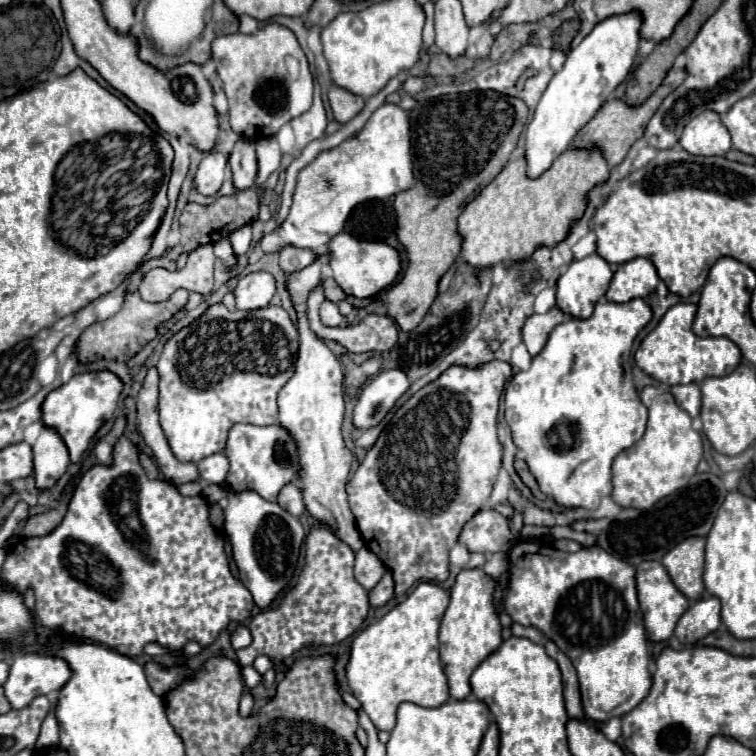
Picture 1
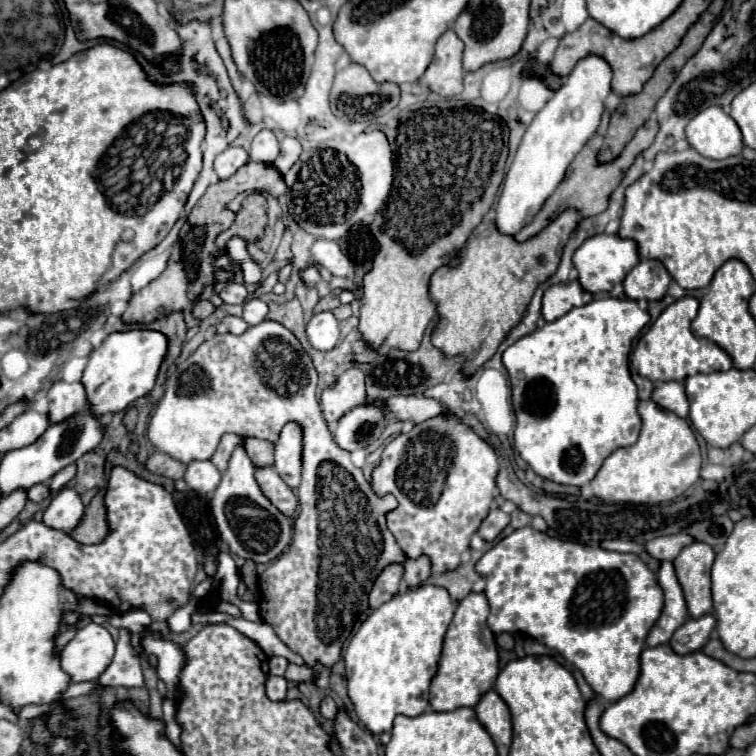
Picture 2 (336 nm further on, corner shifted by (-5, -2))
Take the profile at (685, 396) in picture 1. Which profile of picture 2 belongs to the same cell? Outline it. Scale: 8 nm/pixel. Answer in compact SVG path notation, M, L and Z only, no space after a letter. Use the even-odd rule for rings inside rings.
M679 381L659 383L655 387L651 399L655 399L655 403L659 403L663 409L667 409L683 419L689 415L689 401L687 401L687 393L685 393L685 385Z

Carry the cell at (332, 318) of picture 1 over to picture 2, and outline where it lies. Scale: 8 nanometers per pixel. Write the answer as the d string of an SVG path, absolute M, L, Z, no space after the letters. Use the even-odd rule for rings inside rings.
M331 311L315 313L307 323L309 343L319 351L329 351L339 341L339 321Z

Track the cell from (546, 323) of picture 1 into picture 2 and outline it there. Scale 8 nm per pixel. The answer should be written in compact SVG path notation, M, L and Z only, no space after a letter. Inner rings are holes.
M577 281L567 283L567 285L555 285L555 287L549 287L543 295L541 315L545 321L559 319L559 315L565 315L571 307L587 305L591 299L593 295L583 291Z

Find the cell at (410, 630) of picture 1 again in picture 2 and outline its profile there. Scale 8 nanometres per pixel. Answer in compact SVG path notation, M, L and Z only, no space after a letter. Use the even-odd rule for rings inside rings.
M419 585L375 609L349 641L345 653L347 691L359 721L375 735L391 731L397 715L415 717L429 707L429 687L437 673L443 637L455 607L447 589Z

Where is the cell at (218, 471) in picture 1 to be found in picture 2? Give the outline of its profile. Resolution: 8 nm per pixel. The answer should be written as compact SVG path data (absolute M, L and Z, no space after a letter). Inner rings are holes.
M195 461L187 467L185 481L193 491L213 493L221 483L221 471L211 461Z

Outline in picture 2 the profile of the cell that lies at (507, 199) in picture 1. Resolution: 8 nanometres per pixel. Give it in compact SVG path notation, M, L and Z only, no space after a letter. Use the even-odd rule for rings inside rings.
M569 207L527 241L517 241L513 235L501 233L495 221L481 223L459 255L433 273L429 293L437 303L439 317L433 343L445 355L465 355L465 375L491 359L509 331L527 315L527 305L535 289L557 271L563 247L579 219L579 211Z

